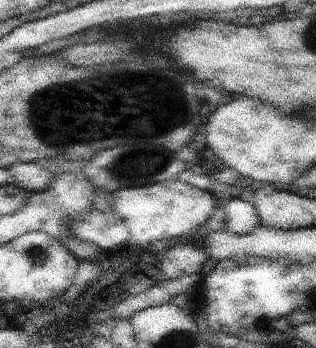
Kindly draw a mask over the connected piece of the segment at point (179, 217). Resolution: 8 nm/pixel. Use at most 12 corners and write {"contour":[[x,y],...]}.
{"contour":[[181,179],[113,192],[144,248],[201,230],[220,206]]}

